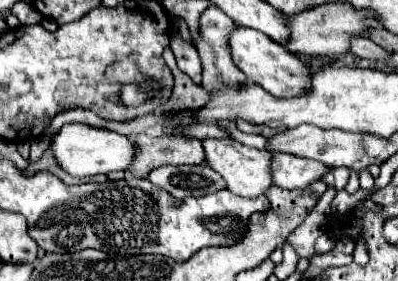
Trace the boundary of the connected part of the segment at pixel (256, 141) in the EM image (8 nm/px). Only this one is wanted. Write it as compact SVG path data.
M218 121L218 125L224 125L226 129L230 129L232 137L236 141L240 141L242 145L248 145L248 147L258 147L258 149L266 149L268 145L268 139L266 137L260 137L260 135L246 135L242 131L236 129L236 123L230 123L230 121Z

